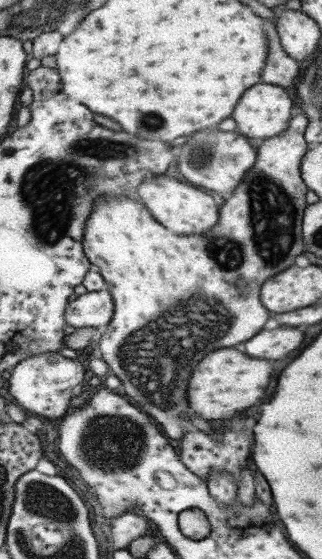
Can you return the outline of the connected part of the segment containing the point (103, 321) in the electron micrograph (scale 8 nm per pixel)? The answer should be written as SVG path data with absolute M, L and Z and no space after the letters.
M108 288L100 292L84 293L66 309L65 319L75 328L100 328L110 324L115 313L115 302Z

